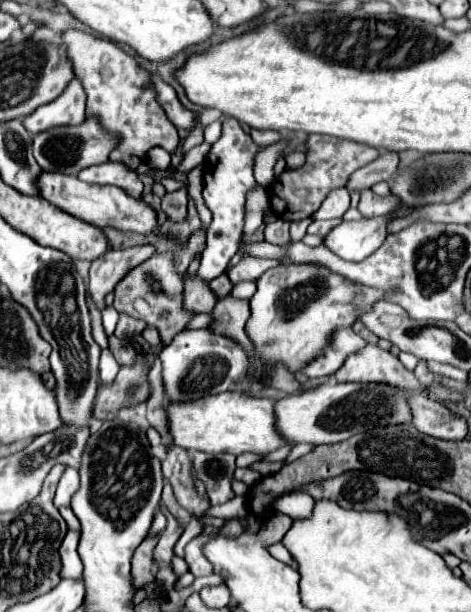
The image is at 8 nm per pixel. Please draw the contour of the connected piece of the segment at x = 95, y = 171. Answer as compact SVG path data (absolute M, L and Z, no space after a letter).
M105 162L105 164L89 166L89 168L81 170L77 174L77 178L81 178L83 182L89 182L89 184L119 186L133 198L141 198L141 190L143 190L143 182L139 180L139 176L119 162Z

